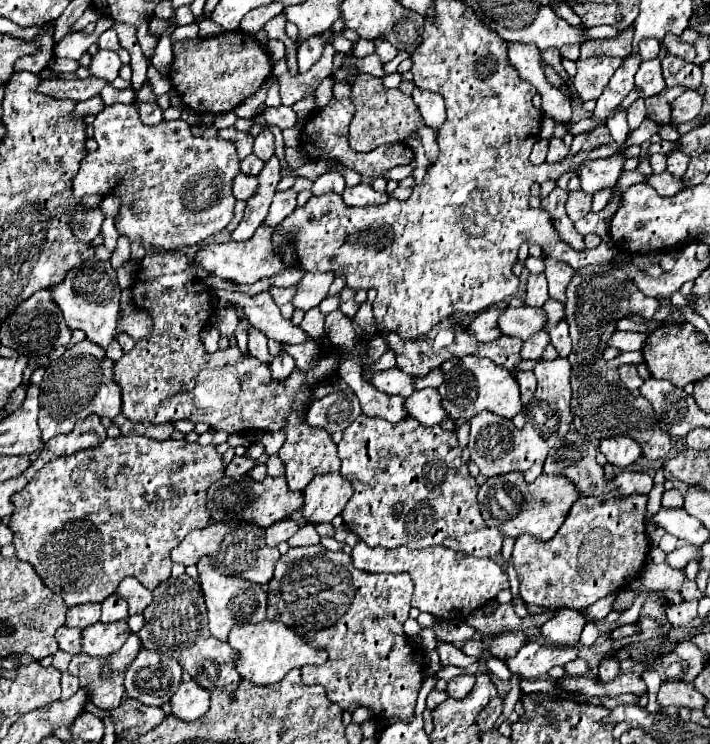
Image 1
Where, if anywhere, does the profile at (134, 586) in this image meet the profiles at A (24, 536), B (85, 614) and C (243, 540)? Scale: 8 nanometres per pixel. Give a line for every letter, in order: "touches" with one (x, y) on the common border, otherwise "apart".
A: touches (137, 579)
B: apart
C: apart

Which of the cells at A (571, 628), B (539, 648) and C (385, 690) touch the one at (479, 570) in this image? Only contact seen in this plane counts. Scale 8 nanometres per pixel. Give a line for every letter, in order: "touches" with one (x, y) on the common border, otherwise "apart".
A: apart
B: apart
C: touches (386, 572)

